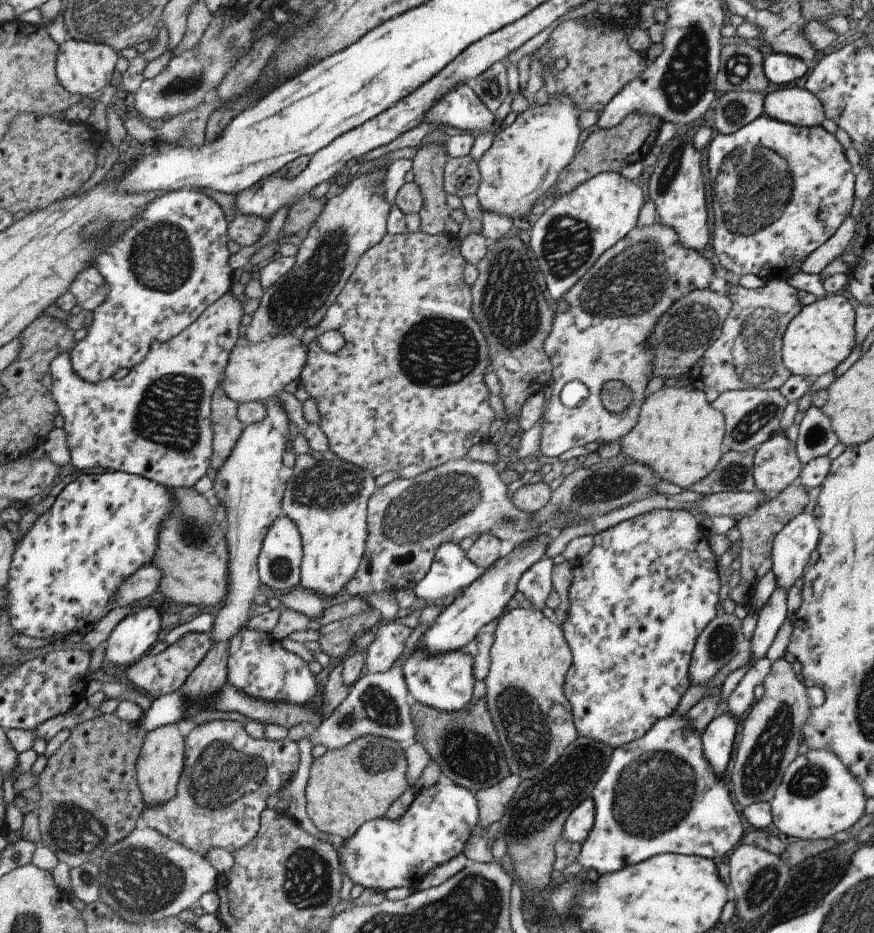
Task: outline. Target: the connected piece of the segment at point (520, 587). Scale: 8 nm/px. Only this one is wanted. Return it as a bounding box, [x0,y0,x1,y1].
[516,558,553,611]

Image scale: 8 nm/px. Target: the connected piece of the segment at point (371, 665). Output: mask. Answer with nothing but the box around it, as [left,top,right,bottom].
[364,622,418,673]

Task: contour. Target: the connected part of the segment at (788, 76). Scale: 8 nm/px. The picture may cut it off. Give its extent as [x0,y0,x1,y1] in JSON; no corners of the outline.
[762,53,807,86]

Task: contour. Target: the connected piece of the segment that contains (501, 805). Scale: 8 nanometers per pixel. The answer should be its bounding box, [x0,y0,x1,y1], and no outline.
[475,775,522,828]

